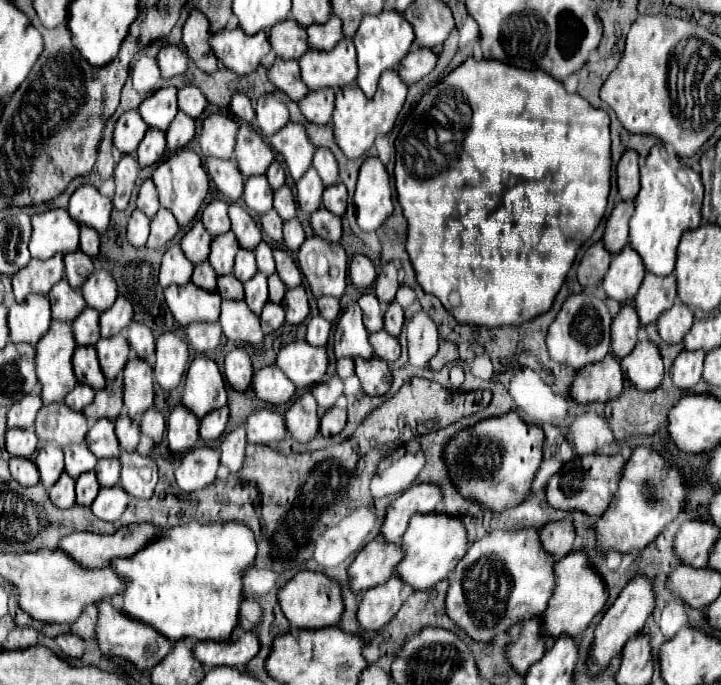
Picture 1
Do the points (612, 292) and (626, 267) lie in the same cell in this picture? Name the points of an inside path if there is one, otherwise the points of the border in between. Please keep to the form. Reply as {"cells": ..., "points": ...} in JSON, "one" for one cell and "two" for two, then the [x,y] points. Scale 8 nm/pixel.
{"cells":"one","points":[[620,274]]}

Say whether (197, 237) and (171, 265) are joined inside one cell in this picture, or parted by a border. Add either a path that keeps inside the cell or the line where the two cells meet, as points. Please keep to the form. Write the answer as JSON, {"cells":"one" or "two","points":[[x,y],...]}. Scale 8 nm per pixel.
{"cells":"two","points":[[179,242],[181,249],[185,252],[186,258],[189,259],[189,261],[193,263],[193,265],[195,265]]}

